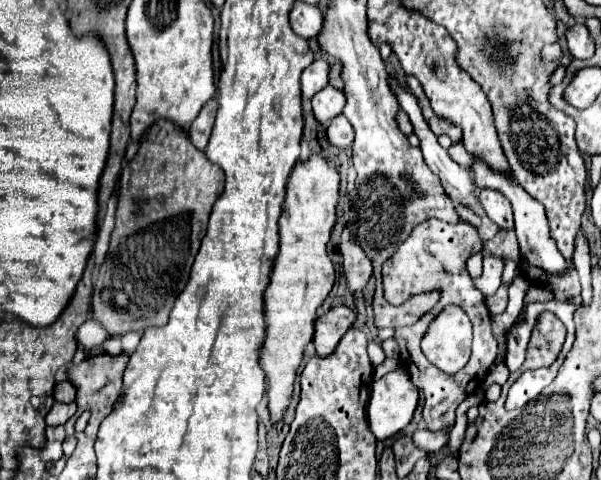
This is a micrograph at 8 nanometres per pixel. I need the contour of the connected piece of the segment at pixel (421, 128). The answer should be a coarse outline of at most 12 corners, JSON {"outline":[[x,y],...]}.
{"outline":[[389,82],[411,118],[421,152],[447,196],[483,214],[471,174],[449,158],[415,96]]}

